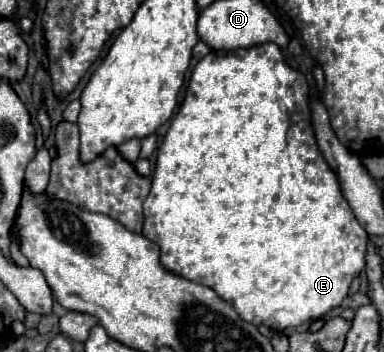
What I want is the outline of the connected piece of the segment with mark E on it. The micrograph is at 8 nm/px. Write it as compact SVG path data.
M263 43L249 48L233 51L211 51L205 55L191 73L185 99L181 109L171 121L171 127L157 149L157 165L153 173L151 193L143 203L145 209L145 225L143 235L155 241L161 249L161 263L167 271L185 277L189 281L207 285L219 293L227 303L235 307L243 321L253 325L267 325L273 331L283 331L289 327L299 327L311 319L319 319L347 297L351 281L365 269L365 245L367 231L355 219L347 199L341 193L341 185L337 175L327 165L323 153L317 147L315 129L311 123L311 89L305 75L293 67L289 67L283 59L279 45Z

